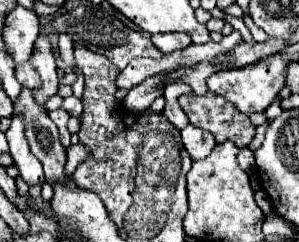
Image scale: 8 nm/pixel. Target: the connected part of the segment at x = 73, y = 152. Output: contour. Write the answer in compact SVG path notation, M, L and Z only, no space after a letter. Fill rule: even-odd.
M77 144L77 146L71 146L69 150L67 150L67 164L65 164L65 174L69 174L69 170L75 170L77 168L77 164L81 164L85 158L87 158L87 150L81 146L81 144Z

